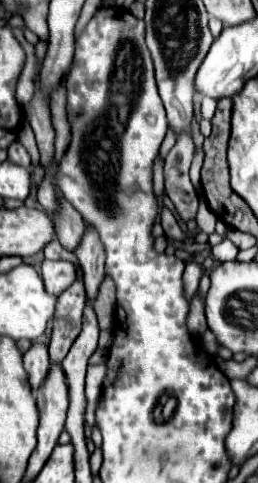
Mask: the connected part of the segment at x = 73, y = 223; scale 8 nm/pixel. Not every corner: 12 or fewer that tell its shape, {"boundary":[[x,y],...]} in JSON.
{"boundary":[[58,197],[62,209],[54,213],[58,241],[74,253],[84,235],[80,213]]}

